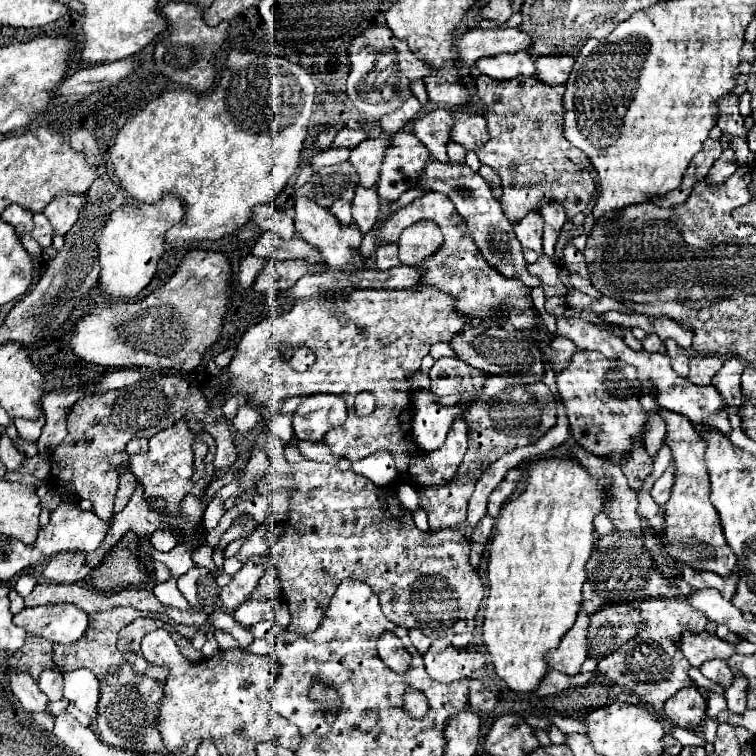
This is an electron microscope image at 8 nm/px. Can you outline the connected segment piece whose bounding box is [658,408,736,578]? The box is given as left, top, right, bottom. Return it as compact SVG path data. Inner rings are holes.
M660 408L658 414L666 422L666 446L672 450L674 464L674 486L664 510L666 526L660 532L666 542L666 552L680 564L686 564L694 570L710 570L726 578L736 566L736 556L724 540L724 530L718 520L718 512L710 502L710 480L706 476L704 466L706 442L698 428L694 428L694 424L686 420L686 416L666 412L666 408Z

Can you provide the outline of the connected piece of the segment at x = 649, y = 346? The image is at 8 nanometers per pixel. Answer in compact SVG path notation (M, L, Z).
M648 334L644 340L642 340L642 346L650 352L664 352L664 342L656 336L656 334Z

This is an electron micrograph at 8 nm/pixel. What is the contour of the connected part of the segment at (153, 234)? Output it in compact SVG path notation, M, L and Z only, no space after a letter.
M164 194L154 204L124 204L110 214L98 244L102 268L100 284L106 294L110 294L112 298L134 298L144 286L148 286L156 272L156 264L164 254L164 234L182 218L182 214L182 202L172 194Z

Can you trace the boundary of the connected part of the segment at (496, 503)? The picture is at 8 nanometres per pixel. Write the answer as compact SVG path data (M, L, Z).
M500 482L498 488L494 488L494 492L492 492L490 498L488 498L488 514L490 514L492 518L496 518L496 516L500 514L502 504L504 504L506 500L510 500L510 496L518 494L518 490L520 490L520 488L518 488L516 482Z

